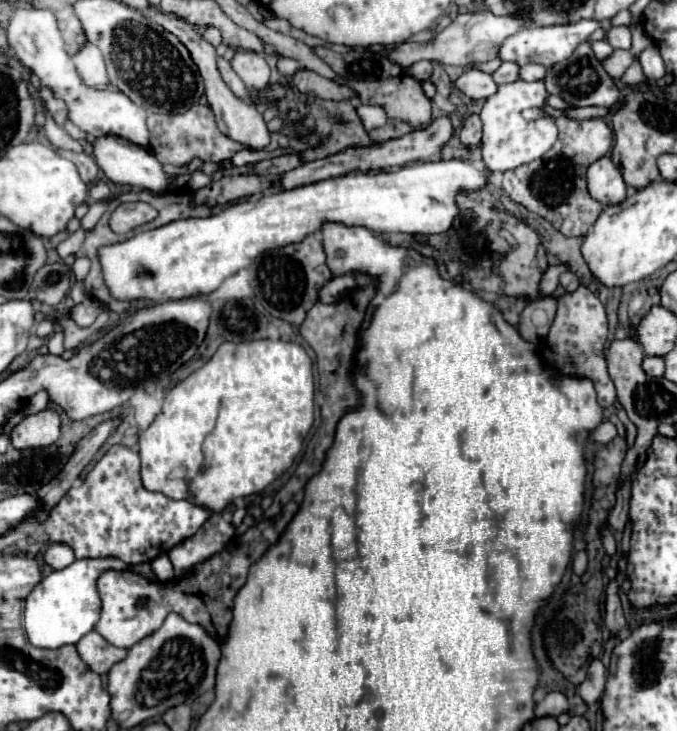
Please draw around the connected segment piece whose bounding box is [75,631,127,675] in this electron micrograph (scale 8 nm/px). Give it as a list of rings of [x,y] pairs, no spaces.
[[[89,631],[89,635],[83,635],[75,647],[81,655],[81,659],[91,667],[91,671],[95,671],[97,675],[107,673],[115,663],[119,663],[121,659],[125,659],[127,649],[119,649],[113,647],[111,643],[107,643],[97,631]]]

